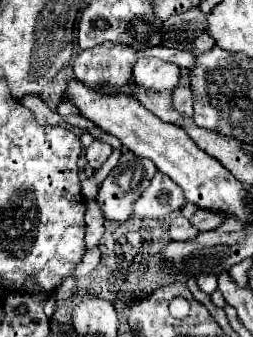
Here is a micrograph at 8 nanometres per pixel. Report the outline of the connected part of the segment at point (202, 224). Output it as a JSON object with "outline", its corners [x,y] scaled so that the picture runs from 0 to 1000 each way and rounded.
{"outline":[[[775,626],[759,644],[751,644],[751,662],[783,680],[783,685],[838,685],[854,680],[885,644],[877,638],[854,638],[854,632],[830,632],[830,626]]]}

